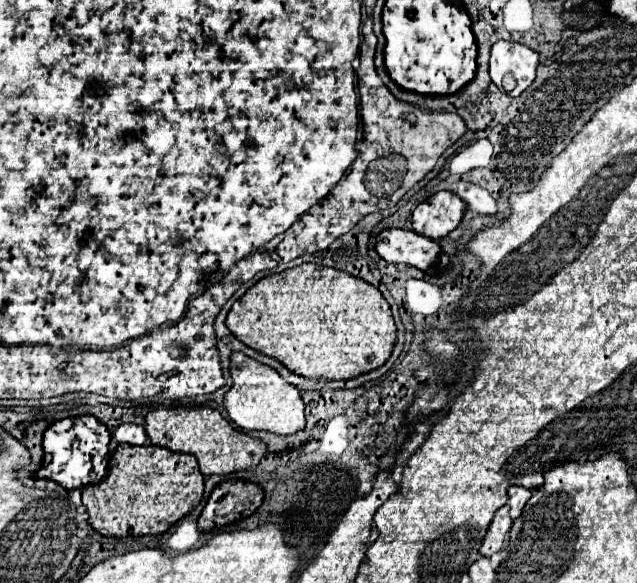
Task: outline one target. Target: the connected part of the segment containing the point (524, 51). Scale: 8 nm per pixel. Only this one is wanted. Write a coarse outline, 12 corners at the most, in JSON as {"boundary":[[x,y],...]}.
{"boundary":[[498,41],[490,55],[490,77],[498,87],[512,75],[518,97],[532,85],[538,53]]}

